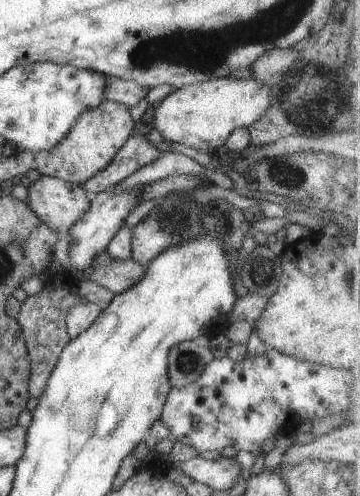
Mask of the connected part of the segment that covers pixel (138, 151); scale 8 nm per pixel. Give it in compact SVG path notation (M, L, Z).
M137 134L129 135L122 147L114 154L112 161L90 178L80 182L79 186L89 196L93 196L95 193L104 191L106 187L114 186L134 171L138 171L142 165L158 159L163 154L144 137L138 137Z

